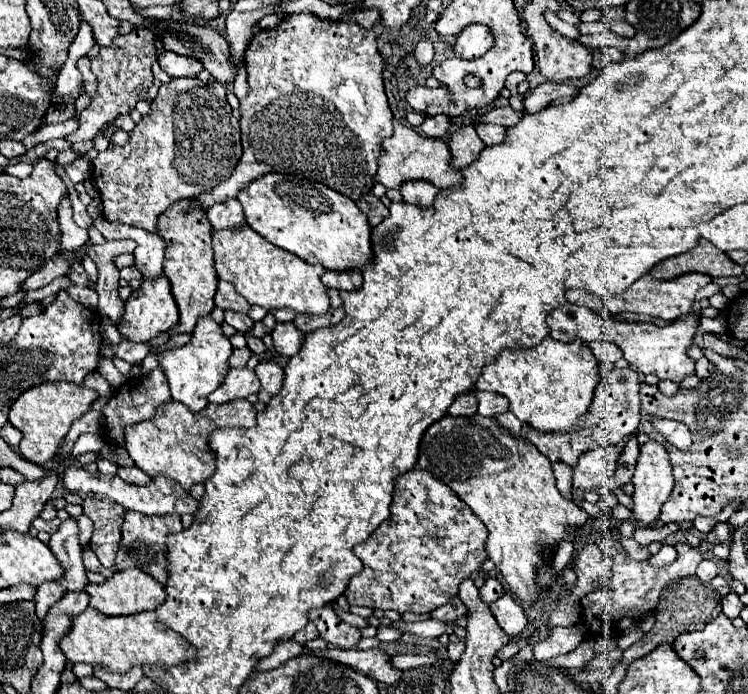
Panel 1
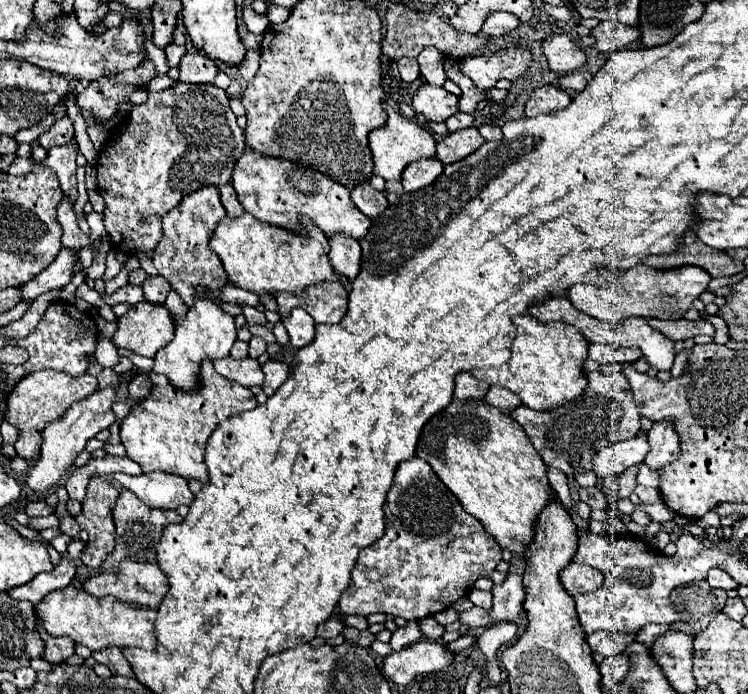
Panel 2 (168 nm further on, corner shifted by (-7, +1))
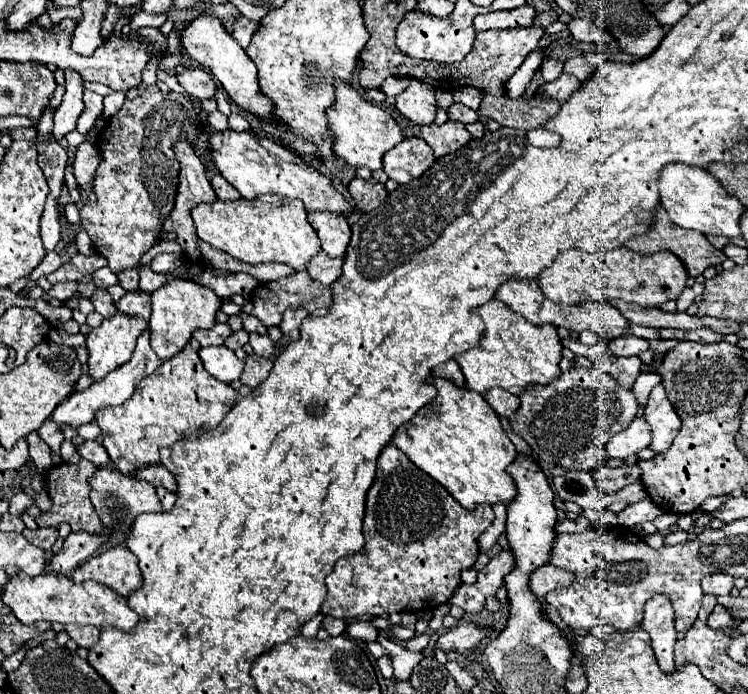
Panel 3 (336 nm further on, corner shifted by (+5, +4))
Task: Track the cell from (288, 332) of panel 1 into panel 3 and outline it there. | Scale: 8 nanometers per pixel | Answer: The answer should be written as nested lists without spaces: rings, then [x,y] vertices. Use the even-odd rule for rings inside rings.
[[[296,308],[296,310],[286,310],[284,312],[284,320],[282,320],[282,324],[280,324],[280,330],[284,332],[284,336],[288,336],[290,340],[296,340],[296,338],[300,338],[300,324],[302,324],[302,320],[306,318],[306,310],[300,310],[300,308]]]

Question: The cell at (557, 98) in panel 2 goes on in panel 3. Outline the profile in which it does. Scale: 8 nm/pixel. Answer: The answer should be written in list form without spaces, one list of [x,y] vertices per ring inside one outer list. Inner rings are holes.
[[[560,74],[554,82],[544,84],[540,90],[544,90],[544,94],[550,98],[566,102],[572,92],[580,90],[580,86],[582,86],[582,82],[578,78],[572,78],[572,74]]]

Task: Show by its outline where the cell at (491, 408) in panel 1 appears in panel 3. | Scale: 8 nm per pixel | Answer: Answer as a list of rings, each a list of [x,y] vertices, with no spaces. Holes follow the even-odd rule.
[[[500,388],[488,390],[484,398],[496,410],[496,414],[506,416],[506,418],[510,418],[518,410],[518,406],[520,406],[520,398],[518,396],[508,394],[506,390],[500,390]]]

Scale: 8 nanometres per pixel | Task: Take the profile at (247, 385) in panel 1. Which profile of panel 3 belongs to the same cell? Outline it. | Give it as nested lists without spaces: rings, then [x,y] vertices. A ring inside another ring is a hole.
[[[226,346],[202,348],[198,354],[202,358],[204,368],[220,382],[238,380],[244,370],[244,362],[240,358],[236,358],[236,354]]]

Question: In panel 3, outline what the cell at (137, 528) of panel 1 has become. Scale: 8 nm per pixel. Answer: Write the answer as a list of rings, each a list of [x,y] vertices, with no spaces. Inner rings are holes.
[[[96,468],[94,474],[88,478],[90,484],[90,502],[94,504],[102,524],[114,534],[114,540],[126,540],[134,518],[142,512],[162,512],[160,500],[156,496],[156,490],[150,482],[138,480],[134,476],[120,474],[114,468]]]

